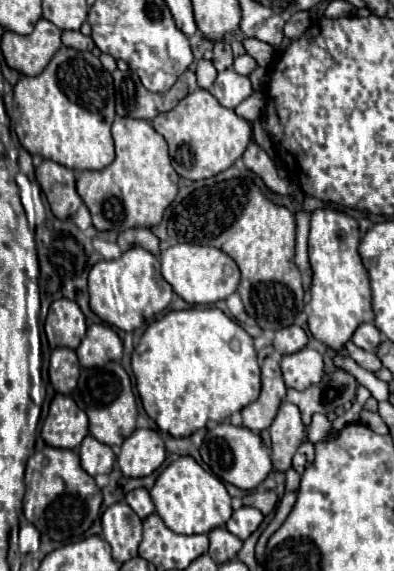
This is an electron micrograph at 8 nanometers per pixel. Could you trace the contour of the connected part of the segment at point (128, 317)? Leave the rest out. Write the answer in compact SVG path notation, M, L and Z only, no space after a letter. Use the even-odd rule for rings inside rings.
M131 248L117 260L101 260L89 272L89 306L107 324L133 332L161 314L173 296L173 288L159 270L159 260L143 248Z

